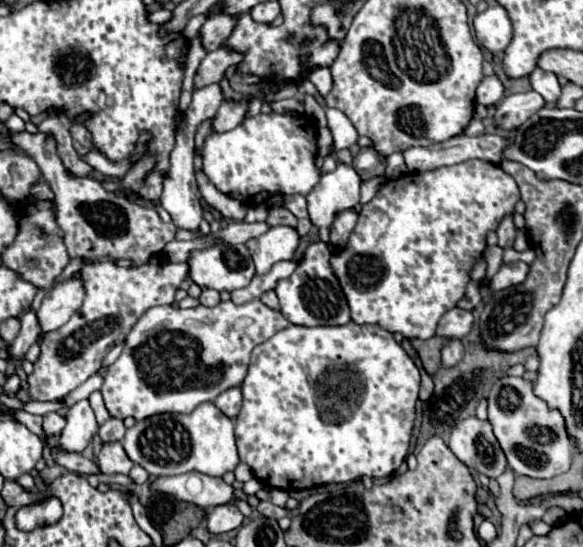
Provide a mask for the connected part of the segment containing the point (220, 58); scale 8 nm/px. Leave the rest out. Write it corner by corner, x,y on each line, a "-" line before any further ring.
220,46
214,52
208,52
208,56
200,62
196,76
194,76
194,86
208,86
208,82
220,82
226,68
238,64
244,58
244,54
232,50
230,46

